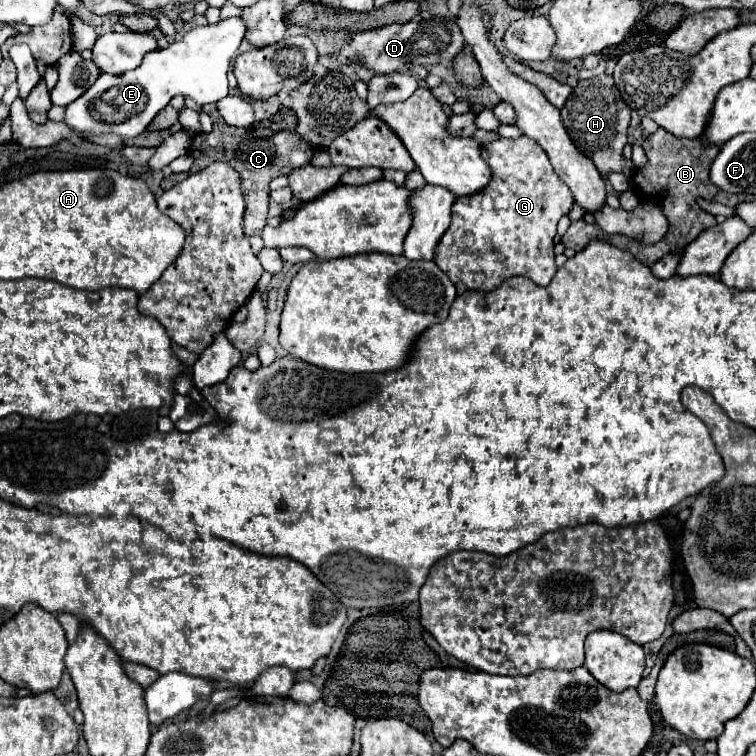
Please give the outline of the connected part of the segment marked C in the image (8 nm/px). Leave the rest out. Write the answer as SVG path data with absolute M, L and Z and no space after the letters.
M207 105L205 111L211 115L211 119L215 119L213 131L211 133L201 131L201 133L193 135L191 155L193 155L195 163L191 167L191 173L205 169L205 165L213 163L213 161L223 161L223 163L233 165L233 169L239 171L239 175L241 175L241 189L243 189L243 197L247 203L245 231L247 231L247 235L253 235L265 227L265 219L267 219L267 211L269 211L269 183L271 183L271 179L275 179L277 175L291 173L295 167L307 165L309 159L313 157L313 147L305 139L301 139L295 131L279 131L273 137L257 139L245 127L237 129L237 127L227 125L223 121L223 117L219 115L217 105Z

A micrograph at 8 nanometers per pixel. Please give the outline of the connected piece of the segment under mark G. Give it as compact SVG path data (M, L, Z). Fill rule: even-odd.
M527 137L517 139L497 139L481 147L481 157L491 165L493 177L479 195L457 199L451 207L451 227L439 241L435 251L435 263L453 283L463 283L469 291L491 291L497 289L505 279L523 275L537 285L547 285L555 271L553 239L557 235L557 223L573 207L573 195L569 187L555 175L545 151Z

